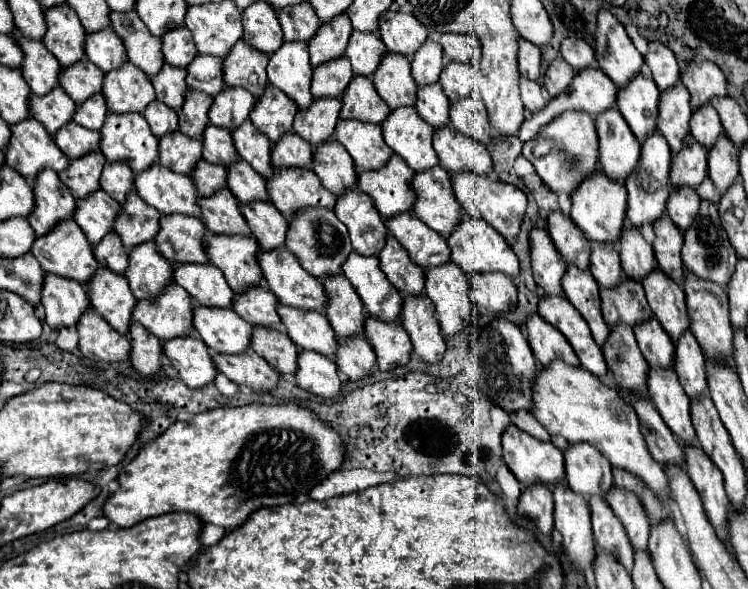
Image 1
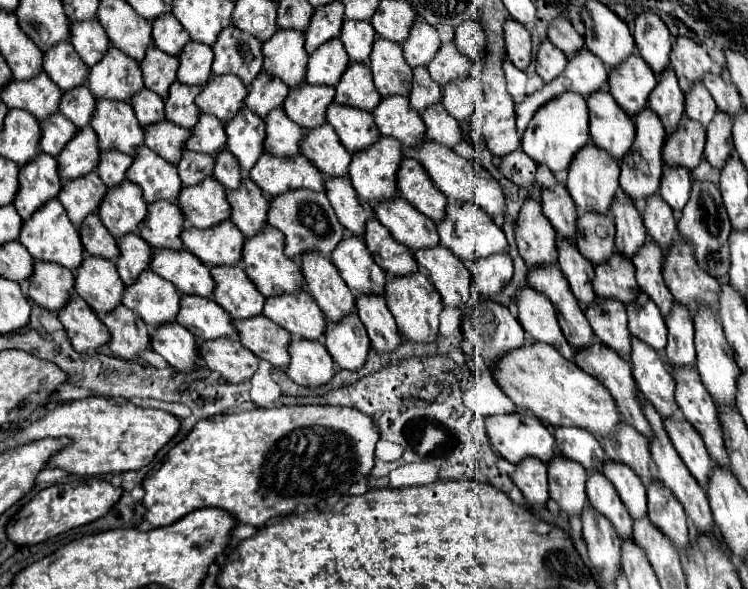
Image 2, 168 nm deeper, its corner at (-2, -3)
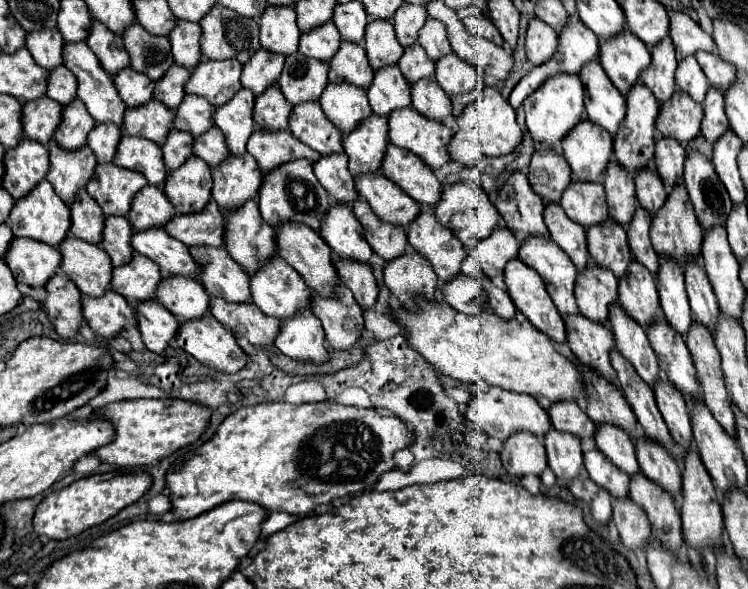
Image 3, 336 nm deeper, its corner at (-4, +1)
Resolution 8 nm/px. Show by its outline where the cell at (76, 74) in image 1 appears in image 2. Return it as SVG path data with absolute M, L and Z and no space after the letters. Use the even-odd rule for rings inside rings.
M60 42L48 48L42 58L42 68L62 90L70 90L78 84L84 84L90 72L82 64L78 54L74 54L70 42Z

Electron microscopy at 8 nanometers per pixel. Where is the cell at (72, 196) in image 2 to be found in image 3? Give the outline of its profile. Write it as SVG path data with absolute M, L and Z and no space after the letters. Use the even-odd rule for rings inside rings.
M54 140L50 142L50 172L48 182L54 186L56 194L62 202L72 204L80 188L88 186L92 180L92 172L96 170L96 156L88 146L76 152L60 150Z

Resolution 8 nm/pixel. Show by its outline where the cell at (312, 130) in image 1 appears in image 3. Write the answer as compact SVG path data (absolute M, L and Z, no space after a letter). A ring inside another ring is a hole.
M294 54L286 58L278 86L292 106L316 102L328 86L328 64Z

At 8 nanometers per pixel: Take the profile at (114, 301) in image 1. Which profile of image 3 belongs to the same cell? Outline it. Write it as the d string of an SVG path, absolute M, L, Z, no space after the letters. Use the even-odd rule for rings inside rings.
M68 236L58 250L62 254L60 270L70 276L82 294L100 298L110 290L114 266L108 252L72 236Z

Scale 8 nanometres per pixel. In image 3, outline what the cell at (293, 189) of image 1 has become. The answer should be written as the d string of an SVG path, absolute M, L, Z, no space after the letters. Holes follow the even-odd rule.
M256 130L248 140L248 152L256 158L262 174L270 174L272 168L278 168L292 160L306 158L310 162L318 162L320 158L316 150L300 144L290 132Z

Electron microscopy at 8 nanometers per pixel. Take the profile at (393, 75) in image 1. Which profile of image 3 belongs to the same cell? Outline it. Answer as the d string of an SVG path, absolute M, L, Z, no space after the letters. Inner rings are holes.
M380 20L368 22L366 36L364 36L364 48L366 48L368 60L374 70L396 66L404 54L404 48L400 46L396 38L392 22L380 22Z

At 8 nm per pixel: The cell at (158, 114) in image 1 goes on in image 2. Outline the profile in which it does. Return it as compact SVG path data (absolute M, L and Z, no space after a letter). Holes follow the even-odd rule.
M142 88L132 96L132 108L140 126L148 126L164 120L164 100L158 94L150 92L148 88Z

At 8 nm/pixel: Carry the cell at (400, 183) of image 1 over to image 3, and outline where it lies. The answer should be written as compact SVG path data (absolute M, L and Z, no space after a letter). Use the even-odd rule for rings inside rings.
M374 114L344 138L344 152L350 158L350 174L380 174L386 146L388 118L380 118Z

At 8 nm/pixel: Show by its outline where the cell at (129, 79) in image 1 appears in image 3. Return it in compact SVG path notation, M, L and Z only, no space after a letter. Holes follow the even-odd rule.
M96 20L92 24L92 30L90 30L86 44L92 48L92 52L100 60L100 66L106 70L106 74L114 76L120 70L130 66L130 58L124 50L122 38L118 34L110 32L106 26L102 26Z

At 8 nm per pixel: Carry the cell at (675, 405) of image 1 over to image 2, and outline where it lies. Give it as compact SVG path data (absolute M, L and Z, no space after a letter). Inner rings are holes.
M632 338L630 364L634 364L632 376L638 384L638 390L654 404L660 416L678 414L680 410L674 402L674 380L662 356L642 340Z

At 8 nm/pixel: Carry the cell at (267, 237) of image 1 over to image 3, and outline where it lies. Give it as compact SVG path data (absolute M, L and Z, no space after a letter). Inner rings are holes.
M250 154L230 156L228 162L212 168L212 178L212 198L226 214L244 206L244 202L254 200L262 186L262 172Z

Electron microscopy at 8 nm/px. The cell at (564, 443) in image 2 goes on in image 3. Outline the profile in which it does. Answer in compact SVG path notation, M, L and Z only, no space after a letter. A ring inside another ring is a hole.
M556 402L550 406L550 422L558 432L570 432L578 440L594 438L596 424L576 402Z

